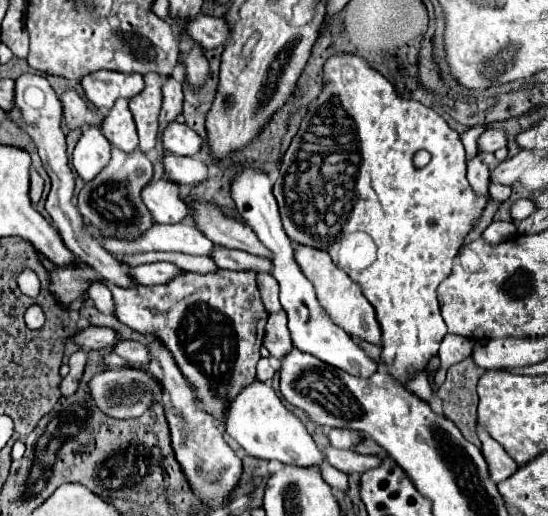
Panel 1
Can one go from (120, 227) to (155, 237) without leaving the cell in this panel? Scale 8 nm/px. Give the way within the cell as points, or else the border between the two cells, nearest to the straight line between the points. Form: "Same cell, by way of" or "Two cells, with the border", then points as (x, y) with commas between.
Two cells, with the border (93, 227), (102, 236), (134, 241), (143, 236), (144, 232), (149, 230), (155, 223)

